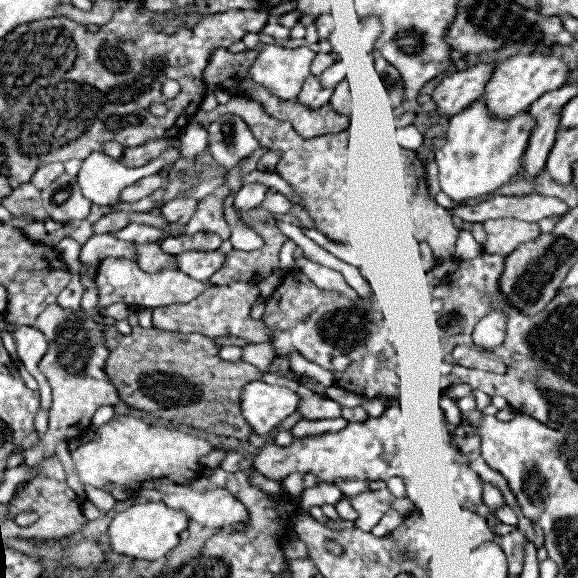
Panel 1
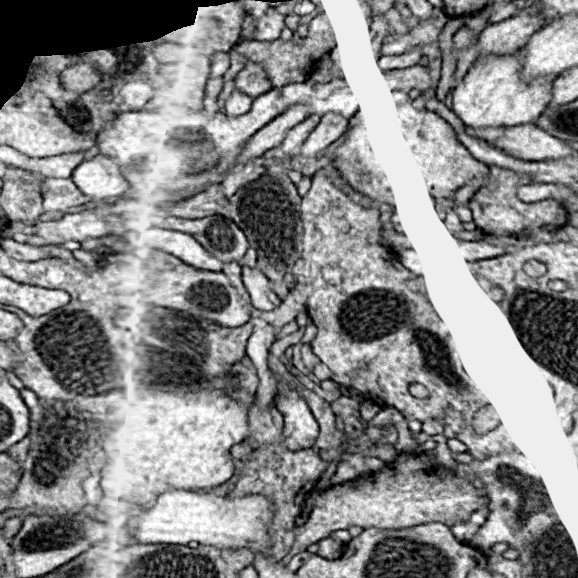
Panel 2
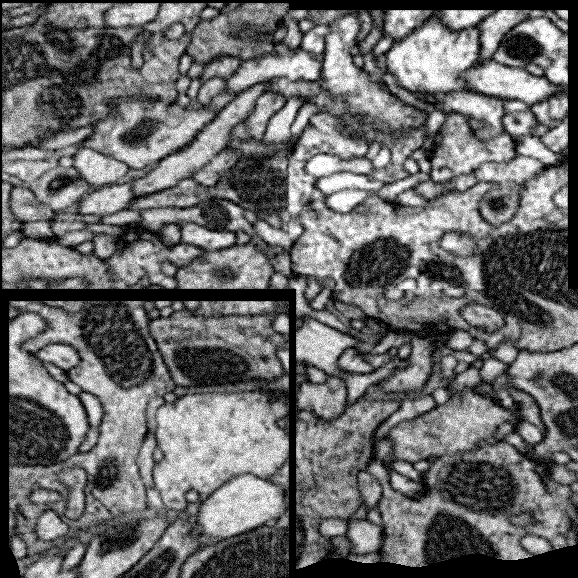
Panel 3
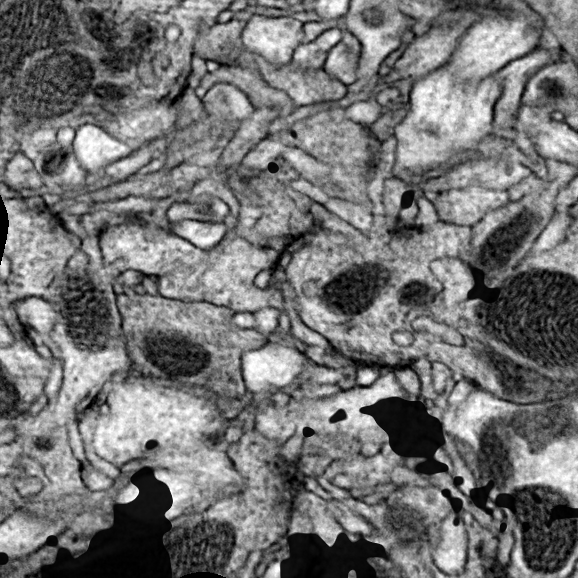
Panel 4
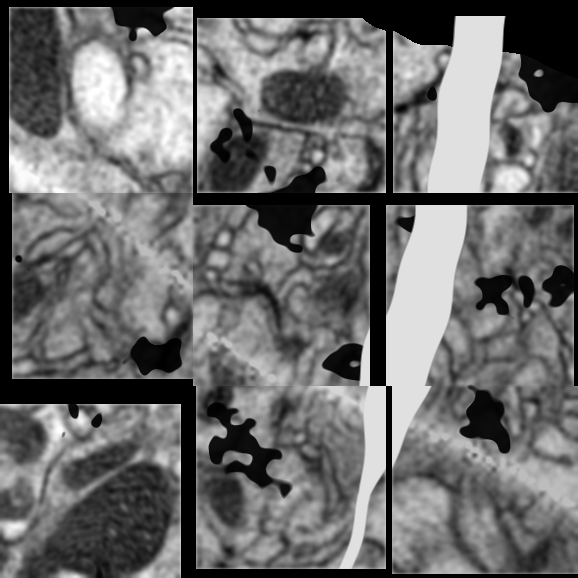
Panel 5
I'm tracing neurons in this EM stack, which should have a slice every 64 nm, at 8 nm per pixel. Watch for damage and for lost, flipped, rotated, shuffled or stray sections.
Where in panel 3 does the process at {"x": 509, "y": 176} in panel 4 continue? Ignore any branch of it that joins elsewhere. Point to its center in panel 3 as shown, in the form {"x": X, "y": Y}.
{"x": 489, "y": 110}

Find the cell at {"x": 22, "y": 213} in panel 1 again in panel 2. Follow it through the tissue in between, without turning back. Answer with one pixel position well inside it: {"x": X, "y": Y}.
{"x": 21, "y": 198}

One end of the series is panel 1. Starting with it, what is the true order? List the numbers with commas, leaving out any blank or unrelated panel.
1, 4, 5, 3, 2

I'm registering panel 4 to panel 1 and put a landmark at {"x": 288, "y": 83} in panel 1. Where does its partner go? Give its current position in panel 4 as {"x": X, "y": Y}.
{"x": 278, "y": 52}

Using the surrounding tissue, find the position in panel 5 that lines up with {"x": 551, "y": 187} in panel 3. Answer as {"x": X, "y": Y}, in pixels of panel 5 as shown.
{"x": 207, "y": 544}

